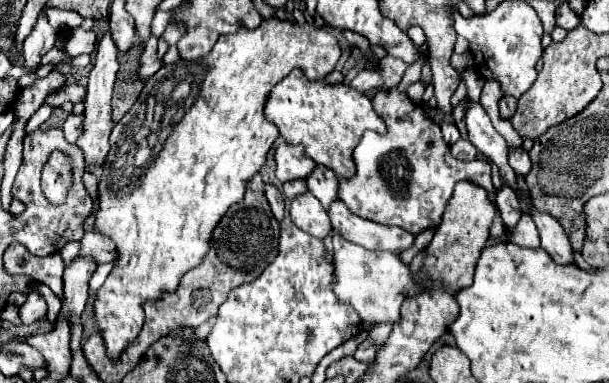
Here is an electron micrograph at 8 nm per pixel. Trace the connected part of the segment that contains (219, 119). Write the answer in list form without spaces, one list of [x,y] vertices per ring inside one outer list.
[[[269,19],[269,21],[263,21],[257,29],[251,29],[251,31],[239,31],[239,33],[233,33],[233,35],[223,35],[215,47],[209,51],[207,59],[201,59],[201,61],[195,61],[195,63],[183,63],[179,61],[173,69],[171,65],[163,65],[153,77],[149,77],[145,81],[145,87],[141,91],[141,95],[137,97],[135,105],[123,115],[121,121],[115,123],[113,131],[111,131],[111,137],[109,137],[109,155],[103,163],[103,167],[99,167],[99,197],[97,197],[97,211],[95,211],[95,231],[113,239],[115,243],[115,251],[117,251],[117,257],[113,261],[113,271],[111,275],[107,277],[105,285],[97,291],[97,299],[95,299],[95,309],[93,309],[93,321],[103,337],[103,343],[105,343],[105,349],[107,349],[107,357],[115,363],[121,359],[123,351],[127,349],[127,345],[131,345],[137,335],[141,333],[141,327],[143,327],[143,321],[145,321],[145,311],[143,311],[143,305],[145,303],[157,303],[159,299],[163,299],[165,293],[171,293],[171,291],[177,291],[183,275],[197,267],[205,257],[207,257],[207,251],[209,251],[209,243],[211,243],[211,235],[213,235],[213,229],[219,225],[219,219],[223,219],[223,215],[231,209],[231,205],[239,203],[239,199],[243,199],[245,191],[247,191],[247,183],[249,179],[261,171],[261,167],[265,165],[265,157],[267,157],[267,151],[271,149],[273,141],[277,139],[279,131],[273,123],[269,123],[263,115],[263,105],[267,101],[267,95],[269,91],[279,83],[283,81],[293,69],[301,67],[307,75],[307,79],[325,79],[333,69],[335,69],[335,63],[339,59],[341,51],[339,51],[339,45],[335,41],[333,35],[325,33],[323,29],[319,27],[313,27],[313,25],[295,25],[295,23],[289,23],[289,21],[281,21],[281,19]]]

